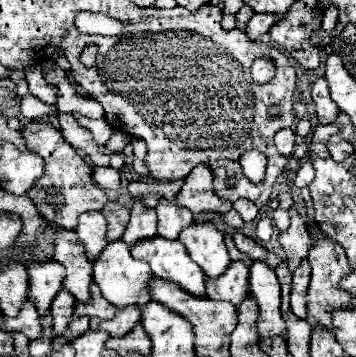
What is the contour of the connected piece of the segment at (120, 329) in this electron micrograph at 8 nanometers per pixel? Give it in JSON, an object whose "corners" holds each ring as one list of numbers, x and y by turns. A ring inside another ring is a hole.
{"corners":[[124,308,124,312,118,312,112,320,90,320,90,328,106,330,110,336,120,338,126,336,138,322,140,322,140,312,136,312,136,308]]}

